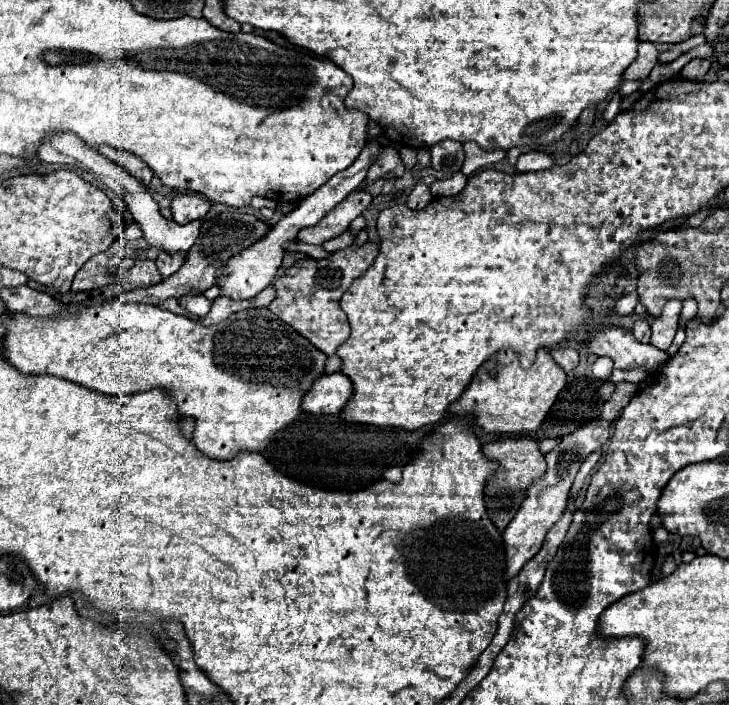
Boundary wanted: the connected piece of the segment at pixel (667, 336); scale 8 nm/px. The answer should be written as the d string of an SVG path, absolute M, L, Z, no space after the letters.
M670 300L662 314L652 322L652 340L650 344L658 350L668 350L672 340L674 340L674 334L678 330L678 318L680 318L680 310L682 310L682 304L680 300Z

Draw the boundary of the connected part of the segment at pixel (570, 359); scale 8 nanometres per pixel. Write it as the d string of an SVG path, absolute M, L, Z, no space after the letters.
M554 348L550 350L550 354L566 374L570 374L578 366L578 352L574 348Z

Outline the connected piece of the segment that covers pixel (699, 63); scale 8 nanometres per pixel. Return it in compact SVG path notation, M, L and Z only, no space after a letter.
M694 58L694 60L690 60L690 62L682 68L680 76L686 76L688 80L702 80L704 74L708 72L708 68L710 68L710 60Z

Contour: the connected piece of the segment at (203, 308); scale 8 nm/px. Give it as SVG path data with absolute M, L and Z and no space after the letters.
M196 294L196 296L180 296L178 298L180 306L192 314L192 316L198 316L198 318L204 318L208 312L210 312L210 306L212 302L204 296L204 294Z

